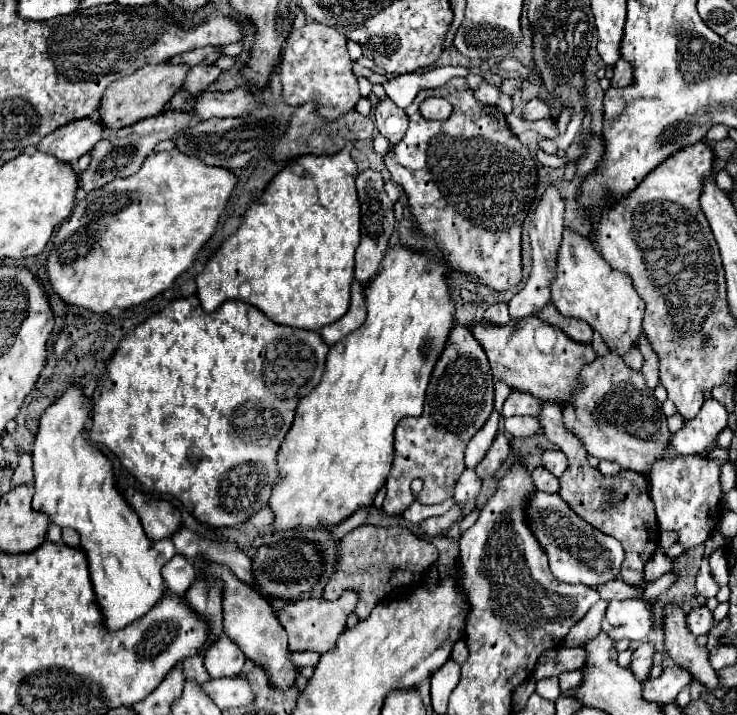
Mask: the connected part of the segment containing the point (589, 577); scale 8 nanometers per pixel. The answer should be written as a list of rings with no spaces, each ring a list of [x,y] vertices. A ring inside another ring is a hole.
[[[535,491],[525,509],[527,525],[533,531],[535,539],[543,547],[549,569],[557,581],[563,583],[583,583],[589,587],[597,587],[599,583],[607,583],[615,579],[623,563],[623,547],[617,539],[603,535],[585,523],[577,513],[573,513],[567,503],[557,493],[541,493]]]

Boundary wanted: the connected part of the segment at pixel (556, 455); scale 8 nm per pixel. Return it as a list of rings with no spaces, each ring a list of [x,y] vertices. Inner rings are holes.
[[[545,451],[543,453],[543,465],[547,471],[551,471],[553,475],[561,477],[563,471],[567,469],[567,459],[561,451]]]

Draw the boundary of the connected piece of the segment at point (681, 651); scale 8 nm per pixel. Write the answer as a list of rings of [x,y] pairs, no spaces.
[[[665,605],[663,609],[663,631],[665,631],[665,651],[683,669],[687,669],[693,679],[701,681],[707,689],[719,689],[717,671],[709,665],[707,647],[699,647],[693,633],[685,627],[685,613],[677,605]]]

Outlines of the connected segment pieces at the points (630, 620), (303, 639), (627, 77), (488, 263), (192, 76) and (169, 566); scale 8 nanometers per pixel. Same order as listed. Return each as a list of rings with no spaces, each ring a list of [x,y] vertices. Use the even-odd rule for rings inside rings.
[[[623,599],[609,601],[603,631],[615,641],[627,637],[631,641],[645,641],[651,629],[651,607],[641,599]]]
[[[351,589],[345,591],[339,599],[335,601],[325,601],[321,599],[299,599],[289,605],[285,605],[283,611],[279,611],[279,621],[283,621],[283,627],[289,635],[289,649],[291,651],[315,651],[315,653],[325,653],[331,651],[337,643],[337,637],[345,631],[345,621],[347,617],[355,611],[359,603],[359,591]]]
[[[619,59],[613,67],[613,77],[611,77],[611,87],[627,87],[633,81],[633,67]]]
[[[455,77],[447,85],[433,91],[421,91],[415,101],[405,109],[409,127],[399,145],[385,157],[385,165],[397,181],[409,201],[409,211],[415,217],[421,233],[435,241],[441,257],[451,269],[479,275],[481,283],[505,291],[521,281],[521,227],[533,199],[517,197],[517,177],[521,177],[519,189],[523,193],[535,189],[535,159],[529,149],[511,133],[505,115],[489,105],[479,103],[473,93],[465,89],[465,79]],[[427,97],[443,97],[451,103],[453,113],[445,121],[429,121],[419,113],[419,105]]]
[[[197,65],[191,67],[185,81],[183,81],[183,89],[189,91],[191,95],[205,91],[217,77],[221,75],[221,69],[215,65]]]
[[[175,555],[173,559],[169,559],[169,563],[165,563],[163,579],[165,579],[165,585],[171,593],[183,595],[191,587],[191,583],[197,579],[197,573],[195,573],[195,567],[189,559]]]

